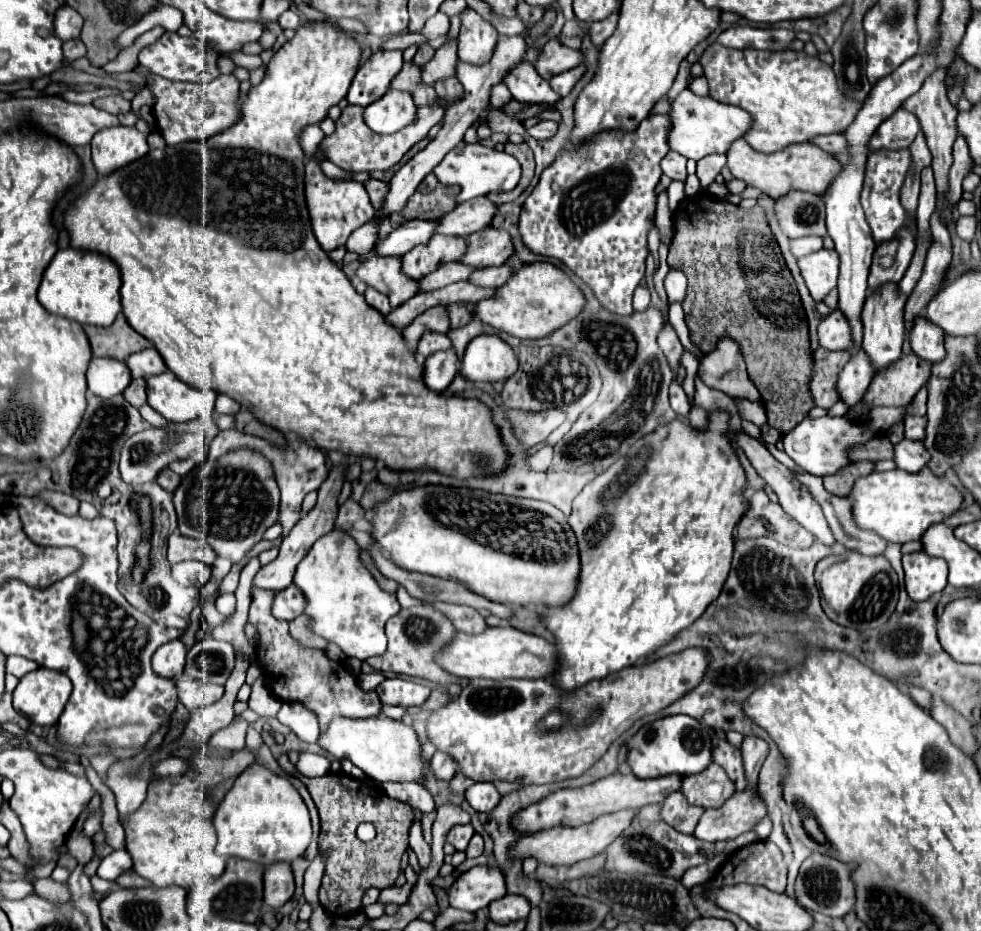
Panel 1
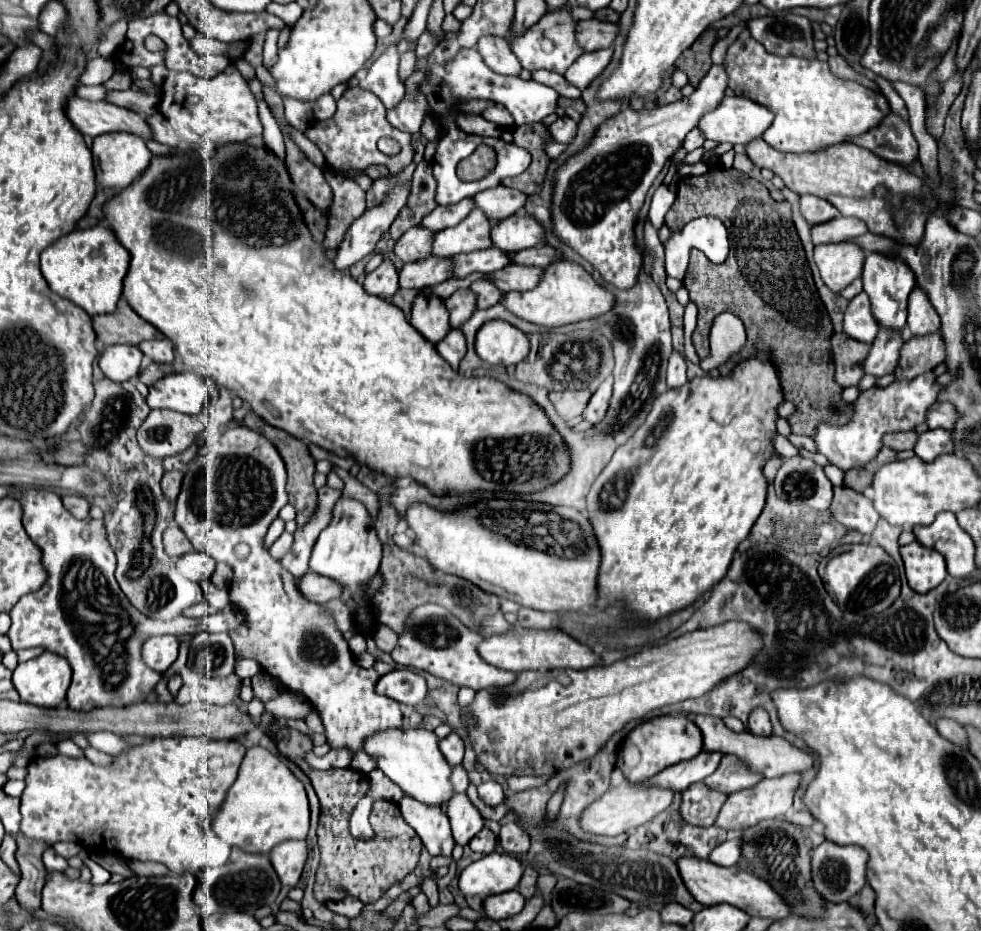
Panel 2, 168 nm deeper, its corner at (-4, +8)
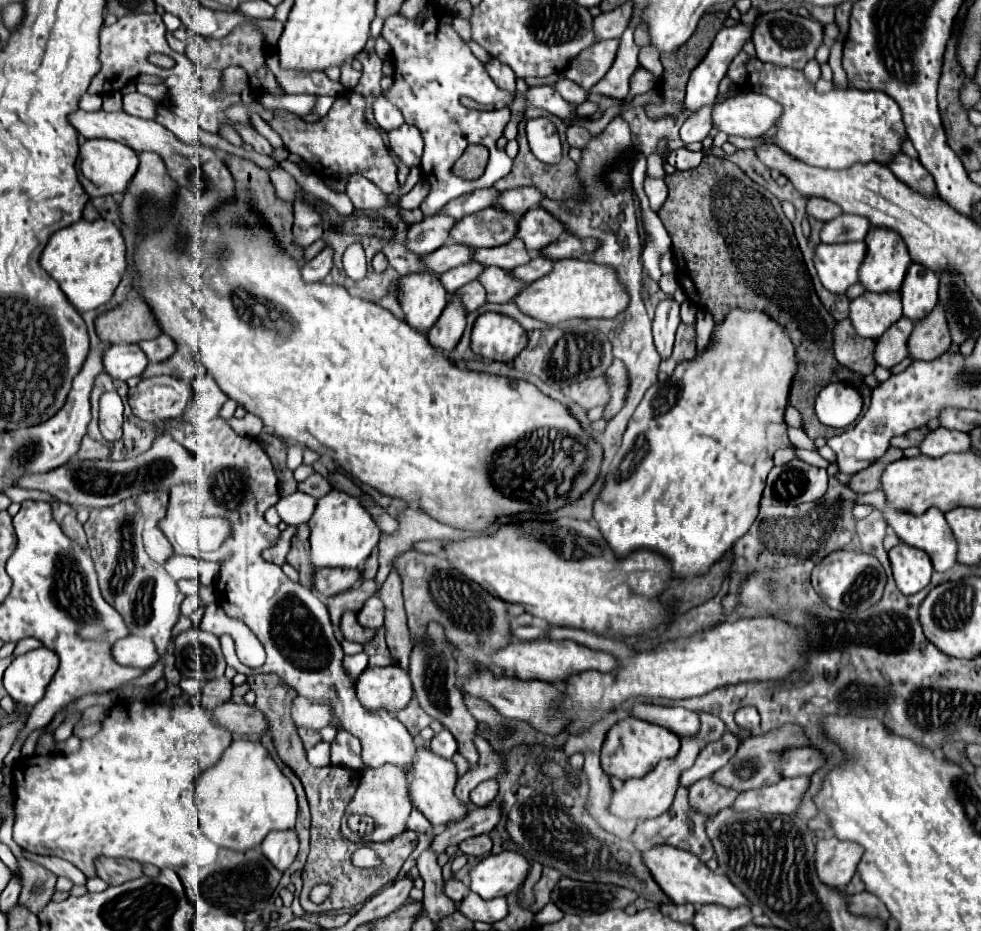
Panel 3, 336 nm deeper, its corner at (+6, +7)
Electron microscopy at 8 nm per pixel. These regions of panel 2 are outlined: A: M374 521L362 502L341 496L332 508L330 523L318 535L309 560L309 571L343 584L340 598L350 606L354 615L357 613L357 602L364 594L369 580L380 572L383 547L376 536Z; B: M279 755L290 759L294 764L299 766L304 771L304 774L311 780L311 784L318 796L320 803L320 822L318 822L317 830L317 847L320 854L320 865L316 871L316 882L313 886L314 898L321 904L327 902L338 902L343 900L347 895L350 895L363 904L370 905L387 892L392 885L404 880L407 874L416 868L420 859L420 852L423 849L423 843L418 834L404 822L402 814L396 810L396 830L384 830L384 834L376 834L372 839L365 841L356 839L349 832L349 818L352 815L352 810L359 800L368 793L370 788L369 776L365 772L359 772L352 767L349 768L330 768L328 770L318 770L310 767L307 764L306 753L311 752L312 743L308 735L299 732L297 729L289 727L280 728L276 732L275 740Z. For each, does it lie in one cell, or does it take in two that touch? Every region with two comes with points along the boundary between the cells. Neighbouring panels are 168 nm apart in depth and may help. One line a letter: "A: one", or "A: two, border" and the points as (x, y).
A: one
B: one

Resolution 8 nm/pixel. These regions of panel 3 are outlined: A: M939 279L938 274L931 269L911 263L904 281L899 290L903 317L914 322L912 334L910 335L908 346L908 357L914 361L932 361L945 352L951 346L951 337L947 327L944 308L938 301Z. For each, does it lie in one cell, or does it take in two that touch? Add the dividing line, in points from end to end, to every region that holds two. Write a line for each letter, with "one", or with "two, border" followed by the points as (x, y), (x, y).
A: two, border (938, 304), (925, 316), (914, 322)

